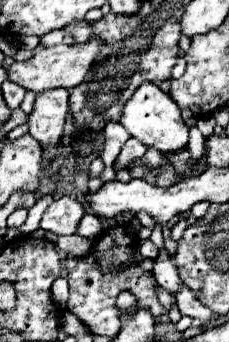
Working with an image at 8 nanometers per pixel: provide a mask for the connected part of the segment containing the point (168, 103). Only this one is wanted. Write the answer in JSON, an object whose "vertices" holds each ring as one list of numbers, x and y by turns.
{"vertices":[[142,82,136,88,132,98,124,104,120,124,128,130,130,136,160,152,176,152,188,144,188,126,180,116,180,108,174,104,174,100,170,100,166,92,162,92,152,82]]}

